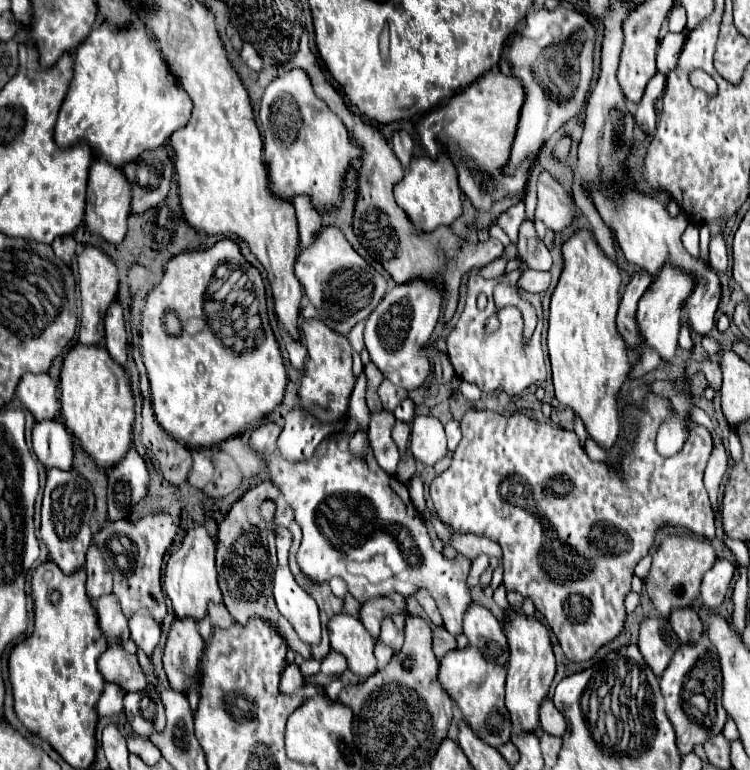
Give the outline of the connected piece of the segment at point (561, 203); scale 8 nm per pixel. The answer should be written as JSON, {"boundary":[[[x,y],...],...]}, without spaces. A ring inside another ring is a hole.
{"boundary":[[[548,175],[538,179],[538,207],[534,215],[554,233],[562,233],[578,217],[574,201],[566,189]]]}

